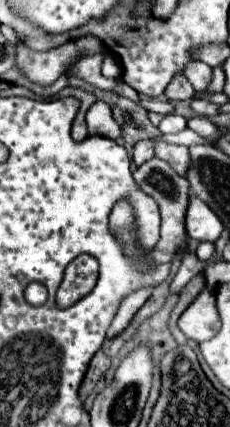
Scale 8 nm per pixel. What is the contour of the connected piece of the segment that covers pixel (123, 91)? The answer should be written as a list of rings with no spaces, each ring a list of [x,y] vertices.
[[[104,49],[101,53],[81,59],[75,64],[69,76],[80,78],[102,90],[109,90],[120,96],[139,101],[138,93],[119,79],[106,78],[101,74],[101,65],[105,55],[109,55],[109,51]]]

